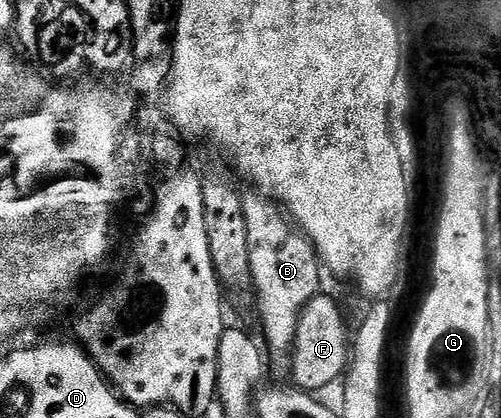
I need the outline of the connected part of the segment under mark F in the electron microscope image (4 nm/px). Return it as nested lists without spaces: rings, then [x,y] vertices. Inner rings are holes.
[[[322,292],[313,298],[301,312],[297,325],[297,338],[293,342],[293,378],[306,392],[325,390],[333,381],[346,373],[351,357],[351,334],[345,331],[345,318],[333,298]]]

